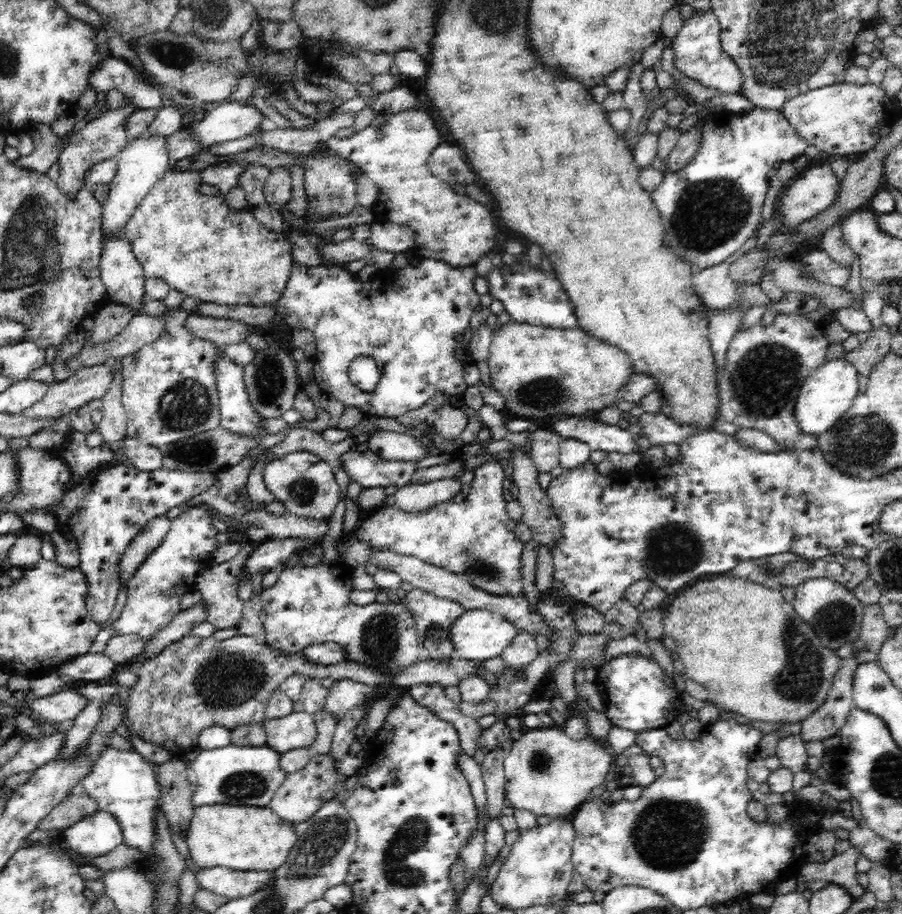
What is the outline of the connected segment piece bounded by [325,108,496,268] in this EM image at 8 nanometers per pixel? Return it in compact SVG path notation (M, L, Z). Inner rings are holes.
M412 108L412 110L402 110L398 114L379 114L376 115L372 122L369 123L366 128L360 129L360 132L356 131L348 138L337 138L332 137L327 140L326 145L328 148L332 149L332 152L338 154L349 160L350 163L356 164L363 172L374 182L374 185L379 188L380 196L374 207L374 213L379 220L389 221L396 224L401 224L402 226L408 226L413 229L413 232L417 234L416 245L418 248L417 255L422 258L441 260L448 264L450 267L462 268L470 265L474 265L475 262L480 259L480 257L490 256L490 250L492 250L496 244L496 218L494 214L490 212L490 209L472 198L460 198L460 193L456 194L454 190L457 188L440 178L432 175L432 172L428 169L428 156L436 150L436 147L445 141L446 138L442 138L442 132L436 128L434 120L430 118L430 113L424 108Z

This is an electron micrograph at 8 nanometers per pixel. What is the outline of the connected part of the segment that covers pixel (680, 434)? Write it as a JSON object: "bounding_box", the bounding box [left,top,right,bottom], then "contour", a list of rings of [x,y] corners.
{"bounding_box":[634,413,697,445],"contour":[[[643,413],[634,421],[643,426],[644,435],[651,442],[651,445],[680,445],[684,438],[697,433],[692,427],[676,423],[664,413]]]}

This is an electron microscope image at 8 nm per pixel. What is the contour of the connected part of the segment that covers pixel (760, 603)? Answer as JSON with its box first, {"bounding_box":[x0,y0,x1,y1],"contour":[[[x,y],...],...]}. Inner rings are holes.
{"bounding_box":[662,574,844,724],"contour":[[[722,574],[700,579],[684,587],[683,591],[678,592],[673,597],[668,608],[666,608],[666,613],[664,613],[664,618],[662,619],[662,626],[665,635],[674,640],[677,657],[684,663],[684,668],[686,669],[684,676],[704,686],[705,691],[708,692],[708,702],[719,707],[721,710],[731,711],[732,713],[738,713],[746,718],[750,718],[751,721],[787,724],[804,722],[826,701],[836,674],[838,674],[840,667],[844,664],[844,660],[839,658],[834,650],[822,645],[822,641],[816,632],[814,632],[814,629],[800,618],[800,615],[796,613],[790,601],[784,598],[779,589],[773,589],[756,582],[744,580],[734,574]]]}

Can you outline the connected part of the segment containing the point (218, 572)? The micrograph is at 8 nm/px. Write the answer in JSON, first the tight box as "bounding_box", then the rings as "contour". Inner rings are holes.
{"bounding_box":[195,542,256,630],"contour":[[[250,542],[243,546],[232,559],[220,564],[212,564],[206,570],[200,571],[195,580],[195,590],[201,594],[201,602],[207,608],[206,621],[210,622],[216,630],[224,628],[239,628],[242,620],[242,610],[245,602],[238,597],[238,576],[246,562],[246,554],[251,554],[256,544]]]}

